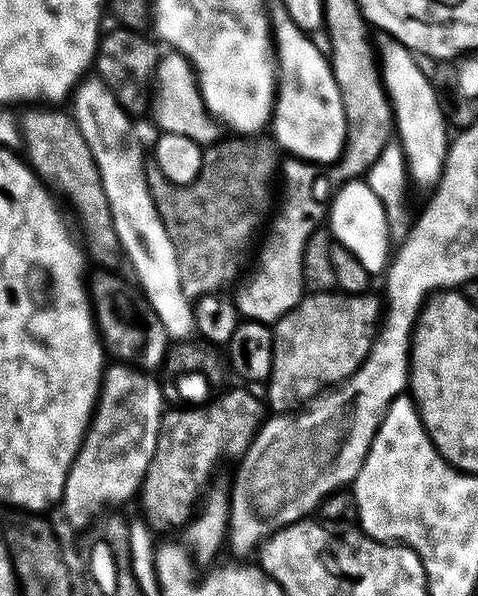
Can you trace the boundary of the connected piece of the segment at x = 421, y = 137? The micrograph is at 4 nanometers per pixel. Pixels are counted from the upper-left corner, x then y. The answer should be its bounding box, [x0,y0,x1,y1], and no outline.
[375,34,447,166]

